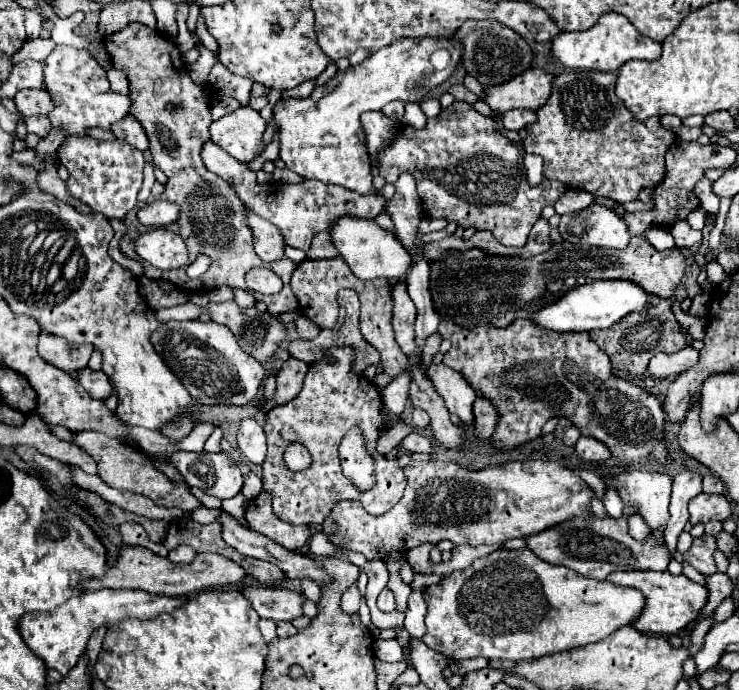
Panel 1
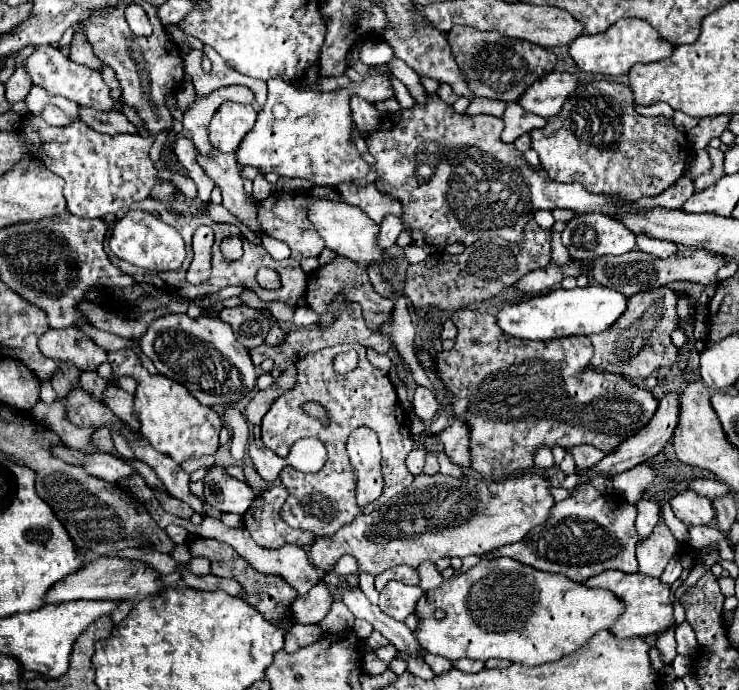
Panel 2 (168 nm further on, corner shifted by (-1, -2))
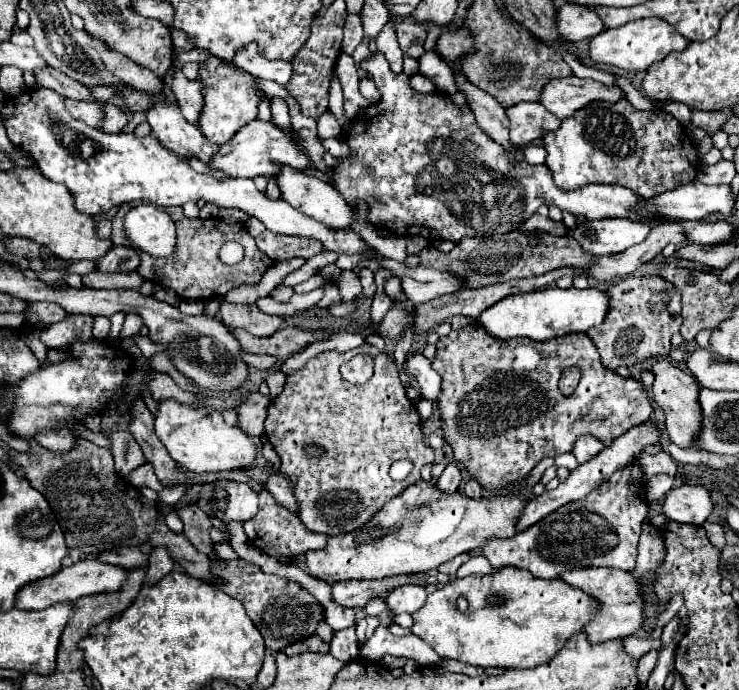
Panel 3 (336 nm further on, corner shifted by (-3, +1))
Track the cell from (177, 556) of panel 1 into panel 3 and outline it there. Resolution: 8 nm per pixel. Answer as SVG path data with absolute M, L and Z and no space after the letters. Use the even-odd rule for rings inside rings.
M163 547L153 549L151 557L149 557L149 567L145 573L147 585L155 585L159 579L163 579L167 573L171 573L171 569L173 569L173 561L171 561L169 553Z

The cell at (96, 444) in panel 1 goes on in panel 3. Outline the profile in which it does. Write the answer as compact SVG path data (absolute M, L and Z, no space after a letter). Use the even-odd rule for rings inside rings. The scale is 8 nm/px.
M183 505L175 509L183 521L183 535L193 543L193 547L205 555L211 555L213 541L209 537L211 521L197 505Z

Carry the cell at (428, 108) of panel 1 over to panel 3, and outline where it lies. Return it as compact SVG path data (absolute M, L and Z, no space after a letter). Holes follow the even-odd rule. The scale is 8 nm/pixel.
M387 23L383 27L383 31L377 35L375 43L377 43L377 49L387 57L387 61L391 65L391 71L401 73L403 71L403 51L401 51L401 47L397 43L395 31L391 29L391 23Z

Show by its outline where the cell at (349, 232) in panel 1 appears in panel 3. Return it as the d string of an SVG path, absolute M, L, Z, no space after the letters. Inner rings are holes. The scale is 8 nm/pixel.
M281 169L281 173L277 173L277 183L281 189L281 199L285 199L289 205L295 205L295 209L301 211L303 215L307 215L335 231L339 231L339 229L349 231L353 227L355 209L329 183L309 177L303 171L295 171L295 169Z

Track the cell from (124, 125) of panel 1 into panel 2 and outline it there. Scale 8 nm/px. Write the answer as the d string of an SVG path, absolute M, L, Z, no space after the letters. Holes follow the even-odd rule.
M79 108L79 118L101 134L137 134L139 130L127 120L121 110L97 112L95 108Z

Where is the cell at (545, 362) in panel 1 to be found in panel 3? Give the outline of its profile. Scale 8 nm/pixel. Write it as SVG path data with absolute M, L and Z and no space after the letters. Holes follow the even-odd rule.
M471 323L437 341L437 353L433 357L433 369L441 375L439 411L445 431L445 441L453 447L455 459L487 489L505 489L525 479L543 457L557 457L573 449L575 439L581 435L593 435L603 445L609 445L615 437L623 435L635 425L645 423L653 407L649 403L643 385L629 377L619 377L601 365L597 347L585 333L571 333L555 337L551 341L535 343L531 339L495 339L481 323ZM565 367L581 367L581 381L573 395L565 397L557 381Z

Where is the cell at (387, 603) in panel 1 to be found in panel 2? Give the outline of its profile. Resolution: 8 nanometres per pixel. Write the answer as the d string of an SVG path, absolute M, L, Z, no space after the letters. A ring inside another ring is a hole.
M391 580L381 590L379 608L387 616L393 616L395 620L405 620L409 614L415 612L415 604L423 594L425 590L421 590L419 586L407 586L407 584Z

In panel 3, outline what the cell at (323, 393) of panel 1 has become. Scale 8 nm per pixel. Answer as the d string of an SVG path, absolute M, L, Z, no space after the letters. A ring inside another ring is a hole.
M363 343L361 347L339 353L339 351L323 351L309 359L299 371L293 375L287 375L285 389L269 407L269 415L265 419L265 435L275 447L279 459L281 459L281 471L291 481L293 493L299 503L299 519L309 531L325 533L325 535L343 535L349 531L359 529L375 511L379 511L385 501L399 495L403 489L407 489L411 483L419 481L419 469L425 463L433 463L435 455L433 449L425 445L423 433L421 433L421 419L417 415L415 405L407 399L405 387L399 381L399 375L395 371L393 357L377 351L369 343ZM353 355L371 355L375 361L375 373L373 377L363 385L351 385L345 381L339 373L339 367L351 359ZM315 443L325 447L325 455L321 459L309 459L303 453L303 445ZM409 459L413 461L413 471L403 481L393 481L389 475L389 467L399 461Z

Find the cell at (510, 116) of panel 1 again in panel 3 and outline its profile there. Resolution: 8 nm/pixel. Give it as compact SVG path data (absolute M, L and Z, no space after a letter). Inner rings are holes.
M519 103L505 109L509 119L509 137L511 143L525 147L529 141L543 137L543 133L555 131L561 125L561 119L551 115L541 103Z

